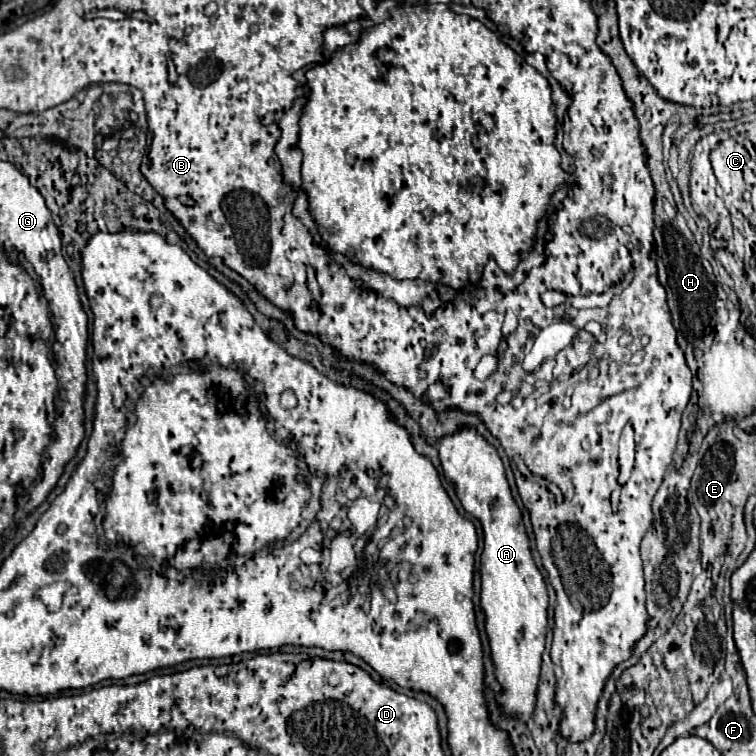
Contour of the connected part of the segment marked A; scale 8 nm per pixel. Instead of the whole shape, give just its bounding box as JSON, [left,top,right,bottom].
[439,426,546,722]

